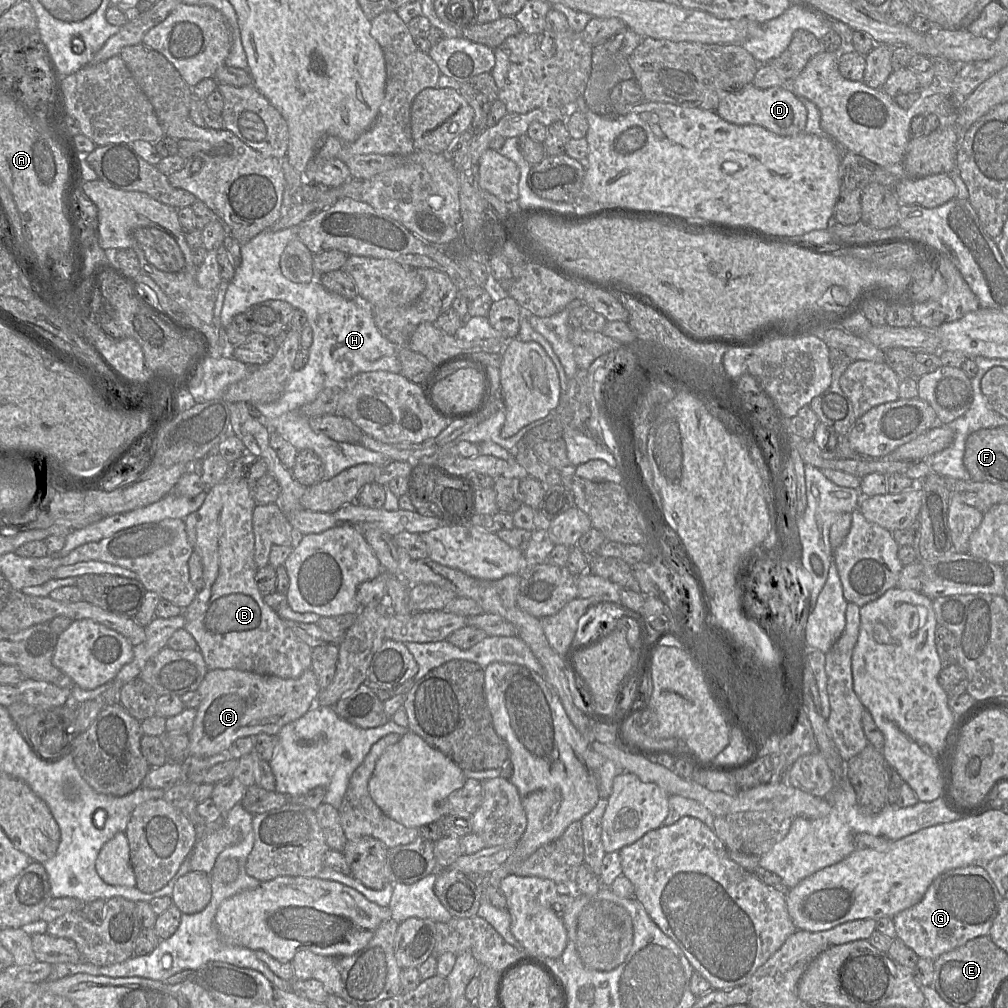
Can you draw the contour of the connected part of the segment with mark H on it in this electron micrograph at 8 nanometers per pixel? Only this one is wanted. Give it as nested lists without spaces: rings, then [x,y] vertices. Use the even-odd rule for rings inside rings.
[[[297,226],[277,232],[265,230],[241,245],[241,264],[235,268],[235,275],[228,283],[220,321],[226,328],[235,315],[245,313],[251,306],[267,300],[285,301],[306,314],[307,324],[313,333],[307,363],[302,369],[292,371],[276,401],[251,405],[259,410],[271,432],[279,434],[297,451],[309,449],[318,455],[324,465],[323,480],[329,480],[347,468],[366,463],[380,466],[391,459],[359,443],[338,442],[314,432],[310,428],[309,417],[300,413],[300,407],[314,401],[325,388],[343,385],[359,373],[379,370],[400,373],[401,365],[397,358],[398,346],[380,333],[373,319],[371,305],[360,303],[359,295],[354,300],[347,300],[329,292],[316,278],[314,271],[313,280],[309,283],[295,283],[282,275],[281,255],[295,238],[299,238]]]

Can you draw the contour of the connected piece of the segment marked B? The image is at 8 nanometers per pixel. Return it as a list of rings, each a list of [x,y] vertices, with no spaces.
[[[245,480],[220,482],[207,488],[202,506],[185,519],[188,540],[202,559],[204,587],[192,603],[183,610],[184,629],[195,639],[208,670],[236,669],[283,679],[299,678],[312,665],[312,648],[297,637],[263,599],[256,582],[258,570],[254,561],[255,538],[252,516],[256,502],[251,485]]]

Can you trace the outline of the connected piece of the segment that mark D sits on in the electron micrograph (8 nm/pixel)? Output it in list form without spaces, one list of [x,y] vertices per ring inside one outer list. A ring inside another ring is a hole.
[[[752,83],[727,93],[720,100],[716,113],[735,125],[758,125],[779,136],[789,137],[805,133],[807,109],[788,85],[756,88]]]

